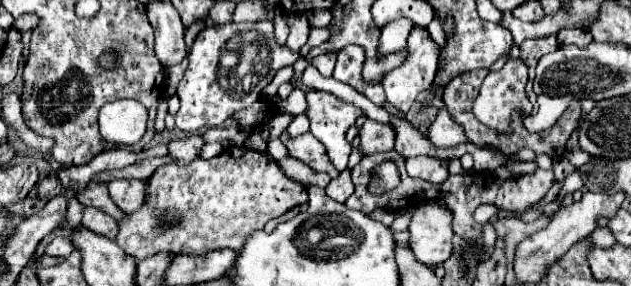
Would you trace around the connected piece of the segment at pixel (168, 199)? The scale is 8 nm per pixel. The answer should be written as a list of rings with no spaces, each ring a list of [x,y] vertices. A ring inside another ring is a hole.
[[[228,147],[214,159],[194,159],[186,167],[178,165],[162,165],[148,179],[148,199],[144,207],[136,213],[130,213],[124,221],[120,221],[120,233],[116,241],[120,247],[130,253],[134,259],[146,259],[160,251],[170,253],[208,253],[214,249],[240,249],[244,239],[252,235],[252,231],[264,229],[264,225],[284,215],[296,205],[308,203],[308,191],[304,185],[288,179],[278,163],[268,155],[246,147]]]

